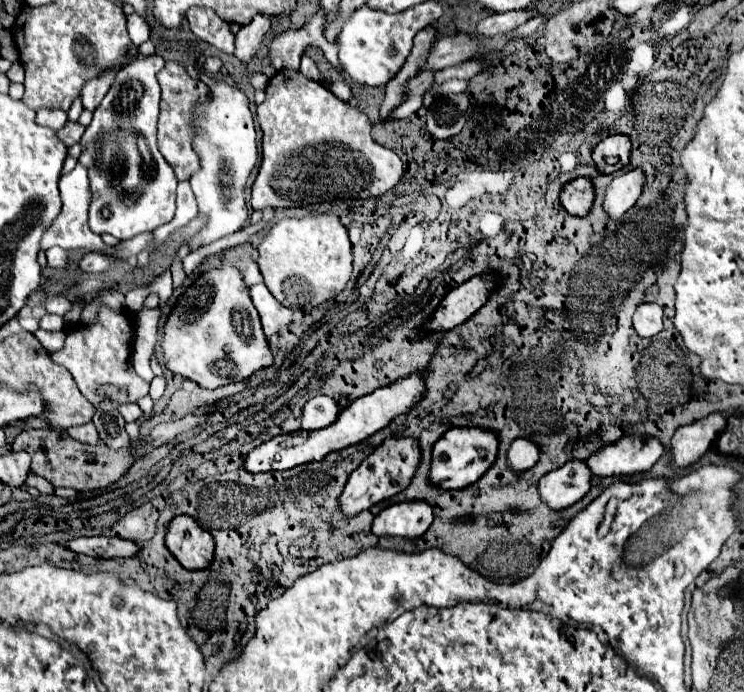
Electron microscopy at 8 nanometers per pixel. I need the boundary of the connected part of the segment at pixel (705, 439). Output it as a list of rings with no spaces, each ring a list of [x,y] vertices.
[[[711,413],[705,419],[699,419],[697,423],[685,425],[675,431],[671,445],[673,445],[673,465],[675,467],[687,467],[695,463],[709,445],[725,431],[725,417],[721,413]]]

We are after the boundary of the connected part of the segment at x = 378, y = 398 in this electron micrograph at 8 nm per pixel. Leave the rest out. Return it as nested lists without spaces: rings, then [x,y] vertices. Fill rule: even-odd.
[[[417,371],[411,373],[407,377],[397,379],[391,385],[385,385],[381,389],[375,389],[373,393],[359,397],[355,401],[351,401],[339,415],[339,419],[319,431],[293,431],[293,433],[285,433],[285,435],[277,435],[271,441],[259,445],[257,449],[253,449],[247,455],[245,461],[245,469],[251,473],[265,473],[265,471],[281,471],[281,469],[293,469],[297,465],[303,463],[311,463],[311,461],[321,461],[327,453],[333,453],[337,449],[345,449],[349,445],[355,445],[359,441],[365,441],[367,437],[371,437],[375,431],[379,431],[381,427],[389,425],[395,417],[409,413],[419,401],[421,397],[427,393],[427,385],[425,385],[425,371]]]

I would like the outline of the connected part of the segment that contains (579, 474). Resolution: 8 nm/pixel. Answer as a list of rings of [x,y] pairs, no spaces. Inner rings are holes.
[[[577,459],[547,473],[539,483],[543,503],[549,503],[551,509],[571,507],[589,493],[591,475],[587,463]]]

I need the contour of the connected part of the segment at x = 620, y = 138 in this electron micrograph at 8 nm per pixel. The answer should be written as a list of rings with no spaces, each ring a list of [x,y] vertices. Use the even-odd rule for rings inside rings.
[[[609,135],[603,139],[595,151],[593,151],[593,161],[599,169],[599,173],[615,173],[629,165],[629,155],[631,155],[631,141],[627,135]],[[607,157],[617,157],[619,161],[609,165],[605,159]]]

